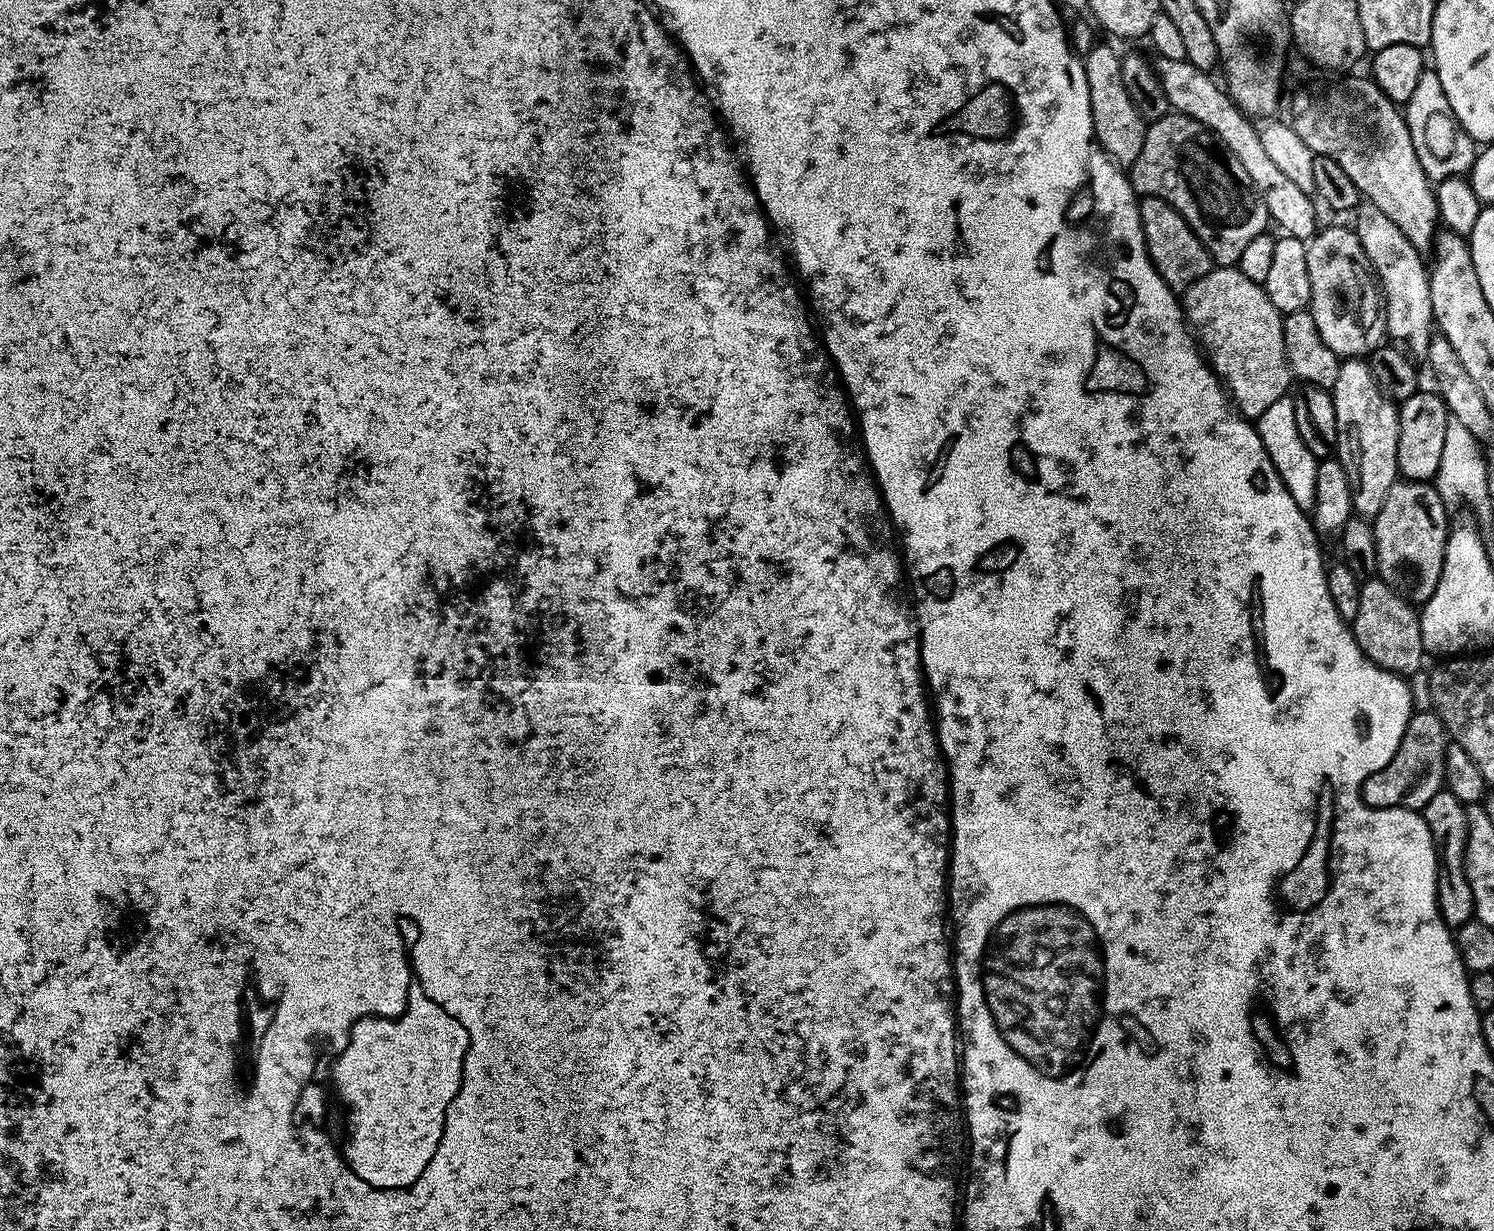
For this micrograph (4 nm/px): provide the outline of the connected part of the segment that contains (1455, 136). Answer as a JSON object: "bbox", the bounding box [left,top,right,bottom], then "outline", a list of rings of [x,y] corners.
{"bbox":[1403,70,1478,182],"outline":[[[1426,70],[1420,75],[1418,86],[1414,94],[1410,94],[1403,114],[1408,121],[1418,162],[1422,162],[1422,170],[1429,180],[1439,182],[1448,176],[1464,176],[1471,169],[1472,163],[1476,161],[1478,145],[1470,138],[1470,134],[1466,134],[1454,110],[1450,110],[1450,98],[1446,98],[1446,90],[1442,90],[1442,82],[1436,71]]]}

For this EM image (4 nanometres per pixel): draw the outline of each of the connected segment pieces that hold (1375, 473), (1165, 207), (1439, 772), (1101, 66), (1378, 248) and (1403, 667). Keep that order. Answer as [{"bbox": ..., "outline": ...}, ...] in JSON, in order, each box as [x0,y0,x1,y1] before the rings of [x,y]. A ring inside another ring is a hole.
[{"bbox":[1330,358,1400,518],"outline":[[[1348,358],[1338,370],[1338,382],[1330,390],[1334,398],[1334,414],[1338,414],[1338,442],[1335,455],[1342,462],[1352,483],[1352,506],[1355,515],[1374,518],[1390,494],[1390,486],[1398,479],[1398,430],[1400,429],[1400,410],[1397,401],[1391,400],[1378,386],[1372,373],[1371,363],[1364,358]]]},{"bbox":[1140,196,1214,293],"outline":[[[1157,196],[1143,197],[1140,200],[1140,221],[1148,257],[1173,292],[1183,293],[1184,289],[1198,282],[1198,278],[1206,278],[1206,274],[1212,272],[1214,261],[1211,254],[1206,246],[1202,246],[1198,234],[1190,230],[1186,218],[1182,218],[1182,214],[1178,214],[1170,202],[1162,202],[1162,198]]]},{"bbox":[1362,710,1445,808],"outline":[[[1431,710],[1413,711],[1400,743],[1400,751],[1394,754],[1394,758],[1390,758],[1390,762],[1386,762],[1382,770],[1370,774],[1370,778],[1364,780],[1362,795],[1365,804],[1369,804],[1372,808],[1403,808],[1406,800],[1412,806],[1425,801],[1424,792],[1414,792],[1410,788],[1406,792],[1405,785],[1408,783],[1408,776],[1428,776],[1428,780],[1444,780],[1445,747],[1444,723],[1437,718],[1435,712]],[[1408,752],[1412,752],[1412,756],[1408,756]],[[1408,764],[1412,764],[1412,768],[1408,768]]]},{"bbox":[1083,42,1148,170],"outline":[[[1096,42],[1083,57],[1096,141],[1111,160],[1115,160],[1121,169],[1128,170],[1138,158],[1138,154],[1142,154],[1142,146],[1148,130],[1142,114],[1138,114],[1134,102],[1130,102],[1130,94],[1126,94],[1126,82],[1122,82],[1121,59],[1121,53],[1116,53],[1110,45],[1102,42]]]},{"bbox":[1354,203,1434,357],"outline":[[[1361,203],[1355,216],[1354,231],[1358,234],[1358,242],[1362,242],[1362,250],[1372,261],[1372,270],[1382,293],[1387,335],[1393,336],[1396,339],[1393,341],[1407,349],[1413,357],[1427,357],[1434,335],[1434,321],[1428,281],[1430,272],[1425,257],[1410,244],[1410,238],[1398,230],[1398,226],[1390,220],[1388,213],[1380,209],[1379,204]]]},{"bbox":[1350,578,1426,678],"outline":[[[1368,578],[1361,583],[1358,618],[1351,621],[1350,627],[1366,658],[1373,660],[1379,668],[1395,672],[1397,676],[1412,678],[1419,670],[1420,663],[1426,660],[1417,609],[1398,595],[1385,580]]]}]

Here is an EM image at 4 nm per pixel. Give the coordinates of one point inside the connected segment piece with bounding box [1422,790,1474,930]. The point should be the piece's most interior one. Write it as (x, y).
(1446, 817)

